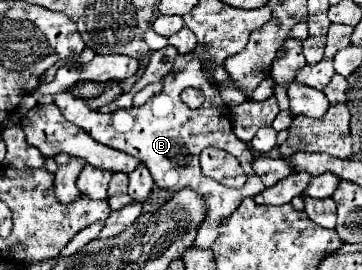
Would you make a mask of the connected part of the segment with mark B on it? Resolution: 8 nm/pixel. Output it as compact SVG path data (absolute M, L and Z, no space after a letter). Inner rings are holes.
M184 54L176 58L176 66L172 72L164 78L164 88L160 94L150 98L140 108L128 108L128 110L116 110L112 114L102 114L88 110L86 102L80 98L74 98L70 92L62 92L54 96L54 104L60 108L66 120L80 126L84 132L88 132L96 142L106 144L110 148L122 150L126 154L132 154L144 162L144 166L150 170L154 182L170 192L178 192L182 188L190 188L202 196L206 204L206 216L202 224L196 230L196 248L212 248L212 244L218 240L218 228L224 218L228 218L244 198L256 196L264 190L264 184L260 182L260 176L252 170L254 154L248 148L246 142L236 138L233 130L232 113L220 98L207 99L198 110L190 110L180 100L180 92L188 86L206 90L208 80L202 74L200 62L196 62L196 56ZM208 146L228 150L232 156L236 156L244 168L244 174L248 174L248 182L242 188L228 188L220 182L214 182L212 178L206 178L200 170L200 152Z

